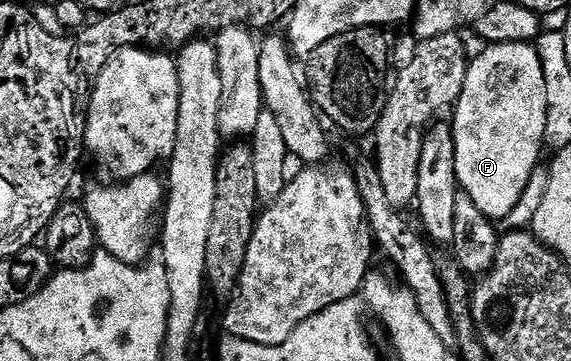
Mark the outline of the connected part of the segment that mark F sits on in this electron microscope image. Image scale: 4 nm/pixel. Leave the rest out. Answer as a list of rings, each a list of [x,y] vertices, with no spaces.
[[[493,43],[485,46],[480,56],[471,60],[466,77],[463,98],[458,111],[464,115],[476,115],[468,135],[458,139],[458,162],[456,173],[459,186],[472,197],[475,210],[486,218],[499,221],[504,219],[524,199],[532,174],[540,163],[540,150],[545,150],[550,118],[550,96],[544,63],[539,50],[529,43]]]

